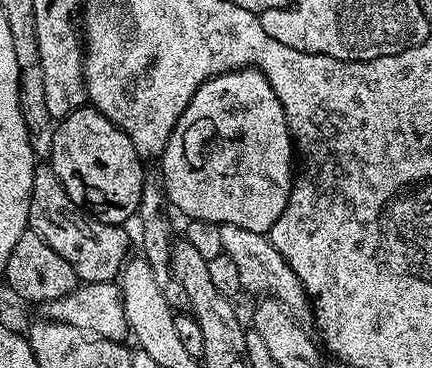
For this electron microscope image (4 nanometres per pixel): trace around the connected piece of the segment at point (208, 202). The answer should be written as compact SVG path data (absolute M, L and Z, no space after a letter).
M237 68L235 72L226 72L223 76L214 76L210 80L205 80L200 86L200 90L196 90L196 94L192 94L184 114L180 114L180 118L168 138L166 148L161 154L162 176L160 175L160 183L166 193L167 201L173 207L175 204L190 220L207 220L216 225L244 226L244 230L266 234L269 233L270 228L276 222L276 218L280 218L280 214L284 214L284 210L290 201L290 186L292 183L290 163L295 163L295 160L296 153L294 142L290 139L290 125L286 122L286 111L280 102L280 98L276 98L276 90L272 90L272 86L268 86L268 78L264 78L264 74L259 72L258 69Z

